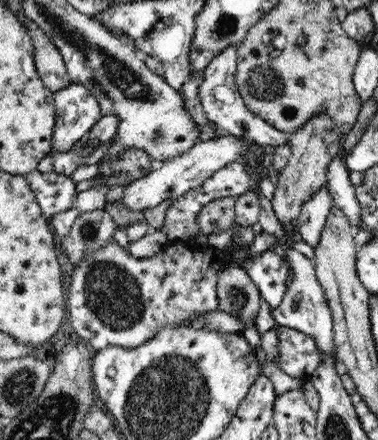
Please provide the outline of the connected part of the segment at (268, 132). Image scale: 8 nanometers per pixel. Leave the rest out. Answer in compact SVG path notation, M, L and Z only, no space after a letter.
M230 45L222 49L216 57L212 58L210 64L204 69L204 80L200 86L200 99L204 112L211 122L220 127L222 131L233 133L237 137L246 137L256 141L259 146L276 146L290 143L288 134L272 127L264 121L258 114L246 107L243 97L238 92L238 86L235 81L237 71L237 45Z

